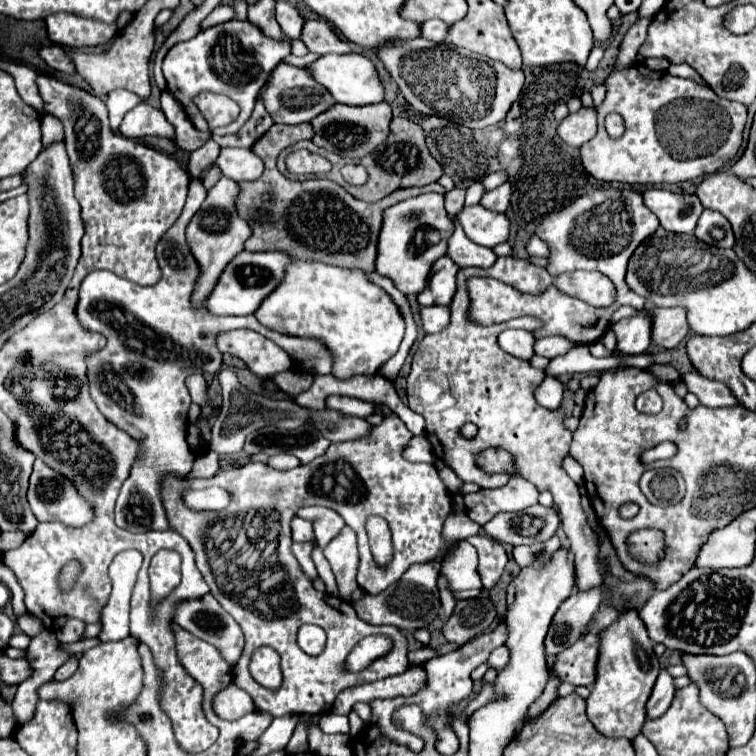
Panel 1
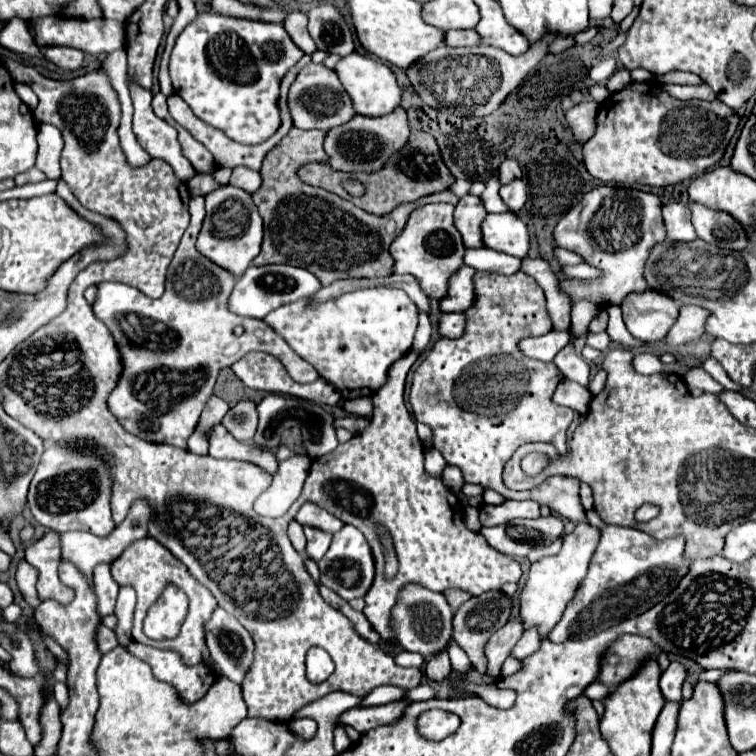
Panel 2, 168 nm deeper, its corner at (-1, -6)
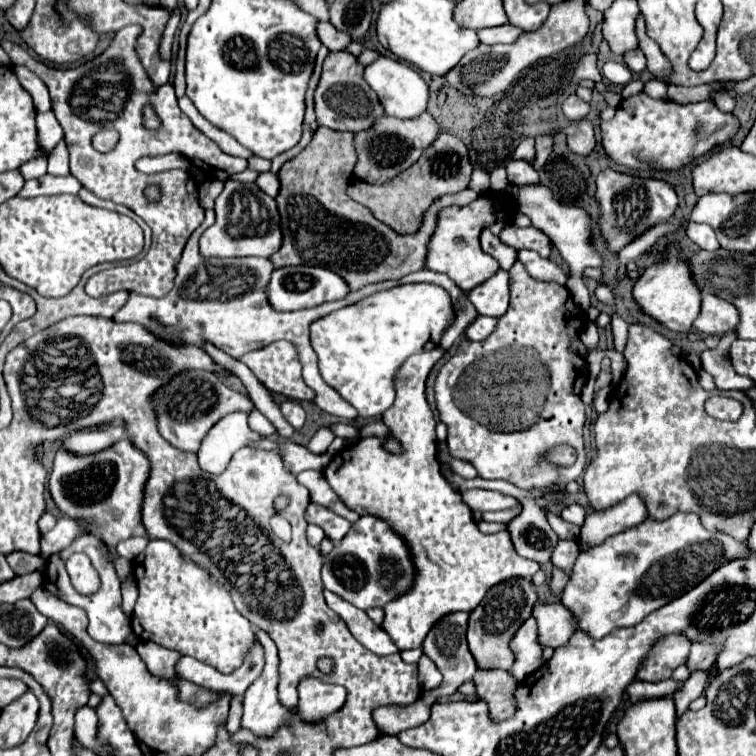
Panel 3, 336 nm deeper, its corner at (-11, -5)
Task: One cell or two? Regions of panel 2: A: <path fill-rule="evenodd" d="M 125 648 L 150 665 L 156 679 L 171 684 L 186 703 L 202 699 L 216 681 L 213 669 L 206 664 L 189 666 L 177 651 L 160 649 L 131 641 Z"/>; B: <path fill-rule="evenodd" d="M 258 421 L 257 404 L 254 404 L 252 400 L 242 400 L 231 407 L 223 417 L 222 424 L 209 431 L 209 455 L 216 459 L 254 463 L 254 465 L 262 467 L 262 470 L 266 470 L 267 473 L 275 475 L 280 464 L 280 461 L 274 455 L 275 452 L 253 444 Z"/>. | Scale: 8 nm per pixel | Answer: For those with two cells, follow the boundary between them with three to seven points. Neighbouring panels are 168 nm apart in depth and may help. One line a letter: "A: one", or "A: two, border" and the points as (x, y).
A: one
B: two, border (222, 424), (238, 440), (252, 444)

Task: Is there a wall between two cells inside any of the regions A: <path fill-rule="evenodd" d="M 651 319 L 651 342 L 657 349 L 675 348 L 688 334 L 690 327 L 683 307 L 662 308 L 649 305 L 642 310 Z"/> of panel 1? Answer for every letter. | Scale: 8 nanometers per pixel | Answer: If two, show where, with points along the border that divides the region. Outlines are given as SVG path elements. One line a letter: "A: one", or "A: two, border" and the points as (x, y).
A: one

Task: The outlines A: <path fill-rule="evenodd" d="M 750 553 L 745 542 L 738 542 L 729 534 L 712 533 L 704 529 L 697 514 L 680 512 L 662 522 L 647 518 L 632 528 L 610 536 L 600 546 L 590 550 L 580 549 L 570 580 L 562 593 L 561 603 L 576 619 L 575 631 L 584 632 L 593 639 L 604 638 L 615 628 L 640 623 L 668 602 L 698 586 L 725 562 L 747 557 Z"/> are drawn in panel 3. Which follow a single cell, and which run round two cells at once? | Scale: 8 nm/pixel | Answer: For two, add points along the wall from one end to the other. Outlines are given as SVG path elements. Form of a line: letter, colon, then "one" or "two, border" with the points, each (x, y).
A: one

